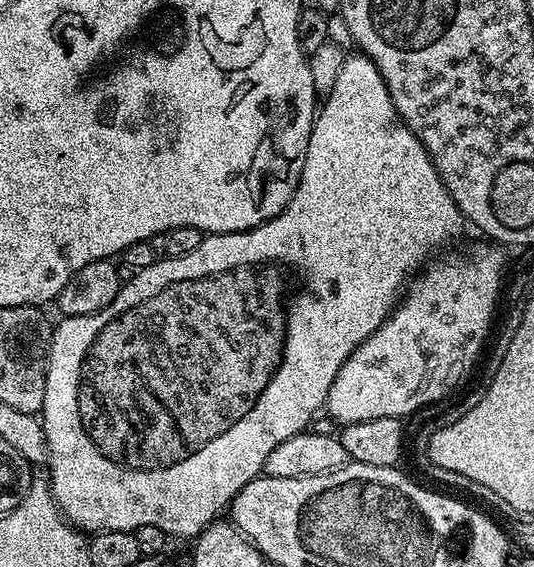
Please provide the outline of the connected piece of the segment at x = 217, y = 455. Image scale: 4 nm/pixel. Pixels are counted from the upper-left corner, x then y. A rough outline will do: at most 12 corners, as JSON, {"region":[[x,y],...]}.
{"region":[[367,56],[280,215],[59,319],[83,533],[196,538],[462,211]]}

